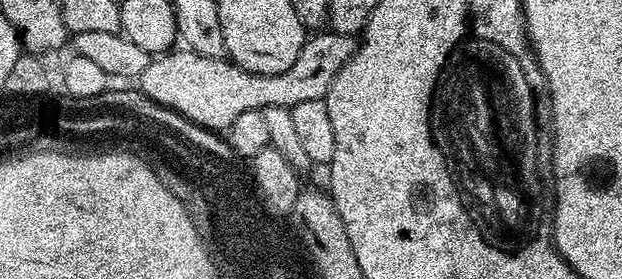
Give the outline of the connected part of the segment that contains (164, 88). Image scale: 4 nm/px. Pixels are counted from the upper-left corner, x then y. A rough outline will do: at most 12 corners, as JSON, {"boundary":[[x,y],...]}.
{"boundary":[[322,30],[284,74],[189,50],[153,57],[141,93],[207,130],[325,100],[354,36]]}

